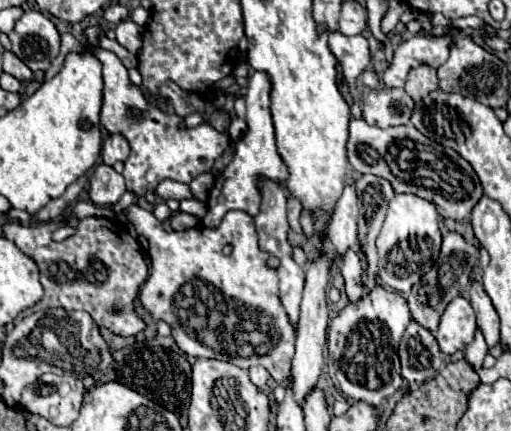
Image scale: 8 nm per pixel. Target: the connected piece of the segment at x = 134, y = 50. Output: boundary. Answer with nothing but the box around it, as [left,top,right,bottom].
[115,18,143,56]

